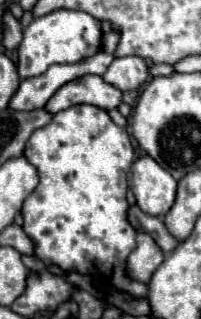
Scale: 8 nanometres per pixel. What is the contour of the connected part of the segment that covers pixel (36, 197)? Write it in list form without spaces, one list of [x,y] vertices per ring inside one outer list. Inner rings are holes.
[[[76,104],[68,110],[54,114],[50,124],[38,128],[30,136],[24,148],[24,156],[32,166],[36,166],[40,178],[36,190],[28,196],[28,200],[22,206],[22,228],[36,244],[36,258],[42,260],[46,266],[58,266],[66,274],[86,274],[98,284],[106,284],[108,288],[128,292],[130,296],[142,300],[148,294],[148,286],[140,280],[132,280],[126,276],[126,258],[132,252],[132,248],[136,248],[136,230],[126,218],[126,176],[128,168],[134,162],[134,150],[128,132],[116,126],[106,110],[90,104]]]

